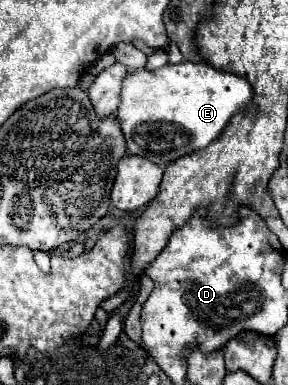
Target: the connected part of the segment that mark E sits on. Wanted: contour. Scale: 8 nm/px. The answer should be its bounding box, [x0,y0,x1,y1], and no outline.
[118,61,254,167]

